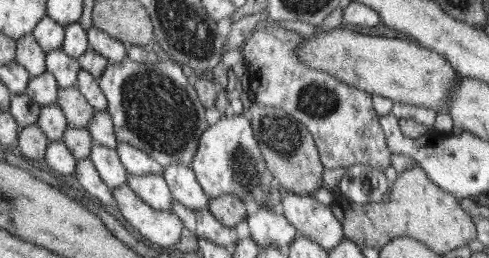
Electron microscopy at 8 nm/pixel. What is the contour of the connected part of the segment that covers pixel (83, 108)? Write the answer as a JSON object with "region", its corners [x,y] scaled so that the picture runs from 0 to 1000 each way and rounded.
{"region":[[[160,333],[121,341],[117,368],[117,407],[133,442],[137,484],[147,496],[178,496],[192,422],[174,388]]]}

